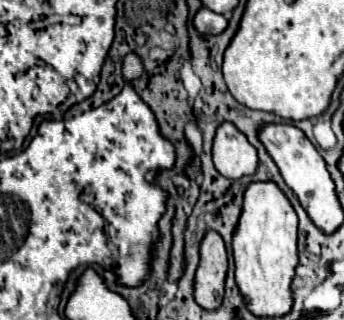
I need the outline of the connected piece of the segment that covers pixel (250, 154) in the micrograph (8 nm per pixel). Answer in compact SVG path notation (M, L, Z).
M230 122L218 126L212 156L216 170L230 180L252 176L258 170L258 150L248 142L246 134Z

